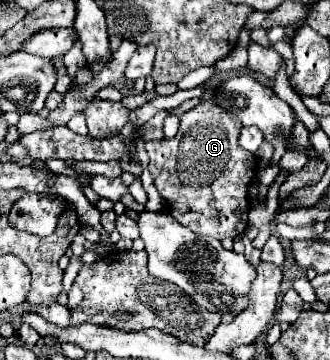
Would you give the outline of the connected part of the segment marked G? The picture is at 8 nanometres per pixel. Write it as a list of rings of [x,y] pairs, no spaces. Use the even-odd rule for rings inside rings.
[[[205,101],[203,107],[195,107],[183,113],[179,133],[173,139],[147,141],[149,171],[159,195],[169,203],[171,215],[193,233],[211,235],[215,239],[237,237],[247,227],[249,211],[249,185],[255,179],[257,157],[239,147],[239,119],[215,105]],[[183,139],[183,159],[179,143]]]

